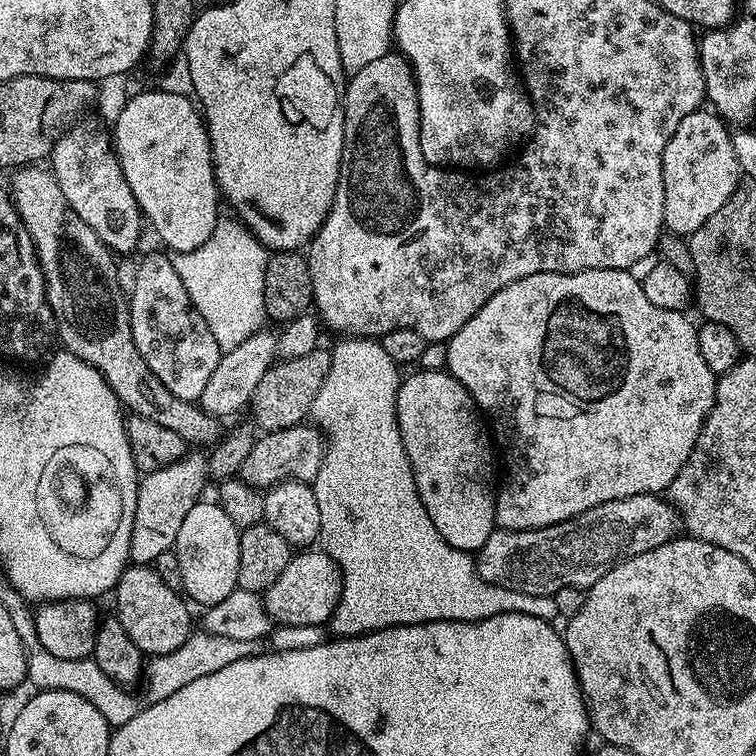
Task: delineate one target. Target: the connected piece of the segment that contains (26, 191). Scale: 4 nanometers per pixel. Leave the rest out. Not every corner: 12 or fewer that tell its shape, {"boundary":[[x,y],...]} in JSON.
{"boundary":[[44,166],[11,173],[56,336],[131,415],[215,445],[226,428],[158,380],[113,253]]}

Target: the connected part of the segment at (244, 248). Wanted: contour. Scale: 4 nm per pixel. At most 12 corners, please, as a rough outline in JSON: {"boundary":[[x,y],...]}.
{"boundary":[[239,219],[171,257],[221,353],[266,324],[269,249]]}

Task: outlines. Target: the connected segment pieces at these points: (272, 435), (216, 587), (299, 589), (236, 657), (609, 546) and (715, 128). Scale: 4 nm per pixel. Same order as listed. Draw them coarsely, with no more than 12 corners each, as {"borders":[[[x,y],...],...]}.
{"borders":[[[308,422],[257,435],[239,479],[312,484],[326,440]],[[219,503],[186,514],[174,551],[189,601],[237,588],[241,529]],[[300,550],[262,595],[277,625],[324,626],[340,566]],[[203,630],[170,654],[151,657],[151,701],[257,655],[261,641]],[[653,494],[545,528],[496,528],[475,553],[493,589],[551,598],[673,539]],[[686,114],[663,151],[665,229],[691,236],[742,173],[727,123]]]}

